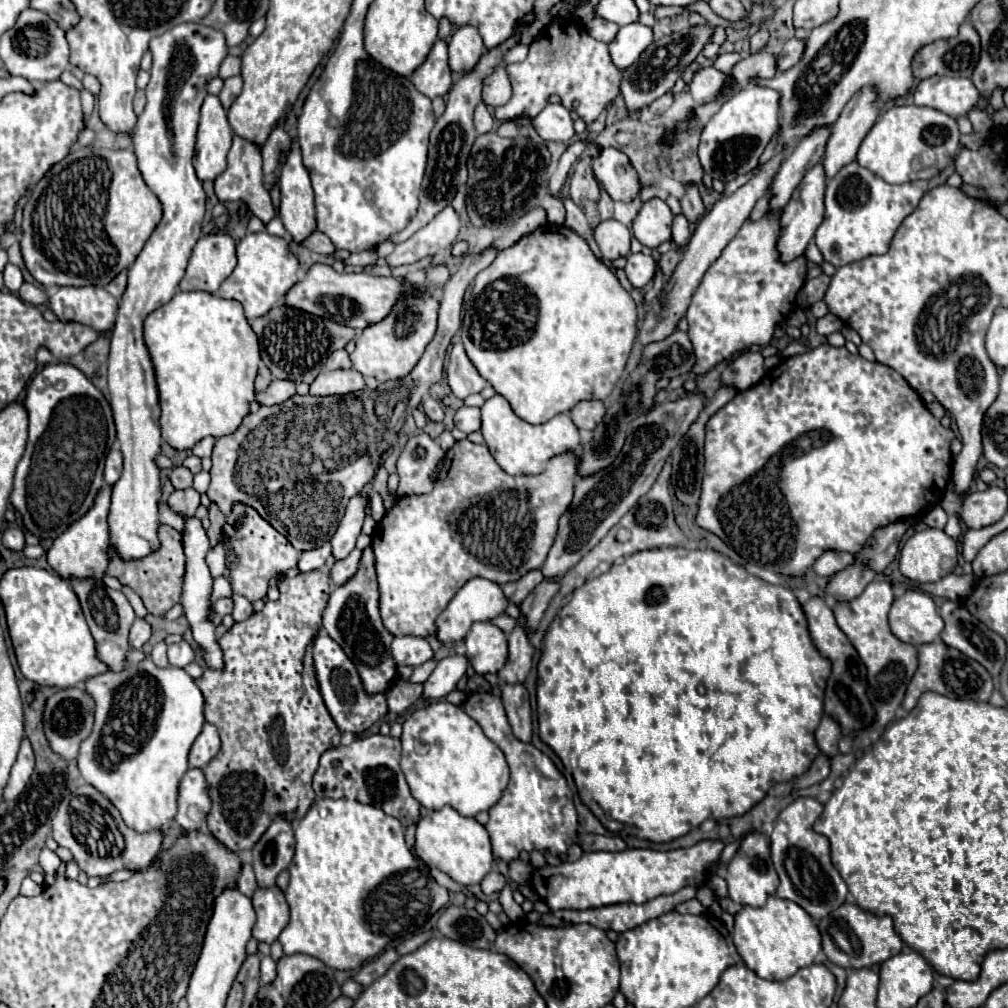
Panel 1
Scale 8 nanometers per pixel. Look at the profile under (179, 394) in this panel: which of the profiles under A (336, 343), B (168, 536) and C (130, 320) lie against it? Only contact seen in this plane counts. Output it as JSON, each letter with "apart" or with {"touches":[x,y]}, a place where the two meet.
{"A":{"touches":[258,341]},"B":"apart","C":{"touches":[153,364]}}

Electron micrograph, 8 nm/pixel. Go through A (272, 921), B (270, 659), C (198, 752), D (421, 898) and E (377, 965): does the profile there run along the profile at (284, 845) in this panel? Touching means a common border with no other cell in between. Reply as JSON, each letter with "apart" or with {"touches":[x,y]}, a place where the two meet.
{"A":{"touches":[267,887]},"B":{"touches":[267,830]},"C":"apart","D":{"touches":[294,846]},"E":"apart"}

